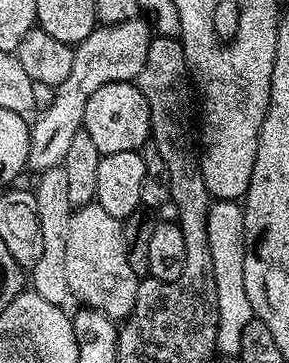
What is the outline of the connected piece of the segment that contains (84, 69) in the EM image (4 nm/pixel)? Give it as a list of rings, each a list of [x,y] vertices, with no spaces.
[[[135,18],[119,24],[95,27],[88,38],[79,42],[74,48],[72,70],[68,78],[64,78],[64,82],[60,82],[60,86],[54,89],[52,106],[37,113],[38,121],[33,121],[30,129],[28,165],[31,169],[35,168],[35,173],[41,174],[61,165],[64,154],[68,154],[72,138],[82,131],[84,106],[88,106],[88,98],[92,98],[100,86],[108,86],[108,82],[137,81],[144,66],[144,58],[148,58],[151,39],[151,25],[145,19]]]

